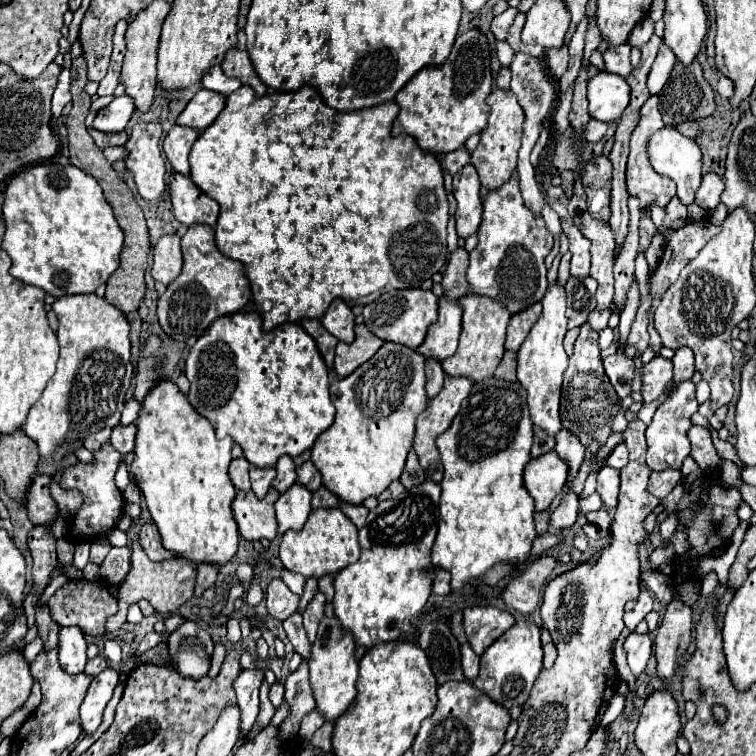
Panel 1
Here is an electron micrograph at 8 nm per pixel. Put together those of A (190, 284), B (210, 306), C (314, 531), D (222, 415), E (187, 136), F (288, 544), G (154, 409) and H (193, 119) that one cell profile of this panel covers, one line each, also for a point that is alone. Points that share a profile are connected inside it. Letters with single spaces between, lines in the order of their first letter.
A B
C F
D
E
G
H

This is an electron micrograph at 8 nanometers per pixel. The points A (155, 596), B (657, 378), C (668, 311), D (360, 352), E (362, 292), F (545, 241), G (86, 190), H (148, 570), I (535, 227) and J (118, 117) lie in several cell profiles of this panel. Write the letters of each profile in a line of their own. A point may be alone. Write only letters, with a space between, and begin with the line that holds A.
A H
B
C
D
E
F I
G
J

